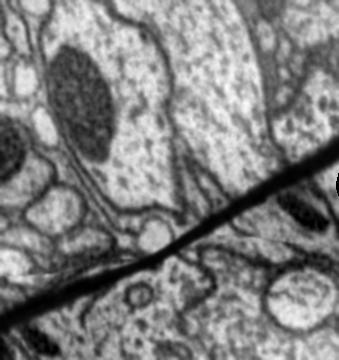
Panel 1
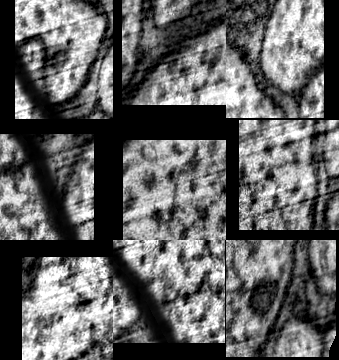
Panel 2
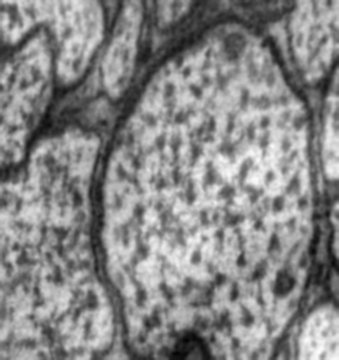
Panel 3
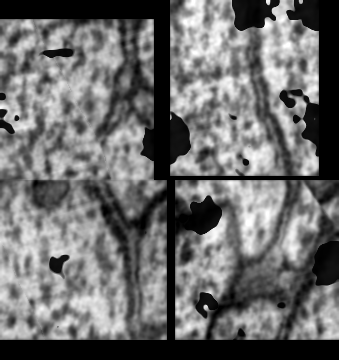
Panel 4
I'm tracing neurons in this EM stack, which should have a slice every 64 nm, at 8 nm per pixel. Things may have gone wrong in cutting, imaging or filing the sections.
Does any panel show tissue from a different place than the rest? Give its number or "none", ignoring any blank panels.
1

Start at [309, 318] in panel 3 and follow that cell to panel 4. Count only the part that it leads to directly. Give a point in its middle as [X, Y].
[129, 155]

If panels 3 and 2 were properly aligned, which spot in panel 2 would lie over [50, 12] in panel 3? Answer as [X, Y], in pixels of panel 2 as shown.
[47, 21]

